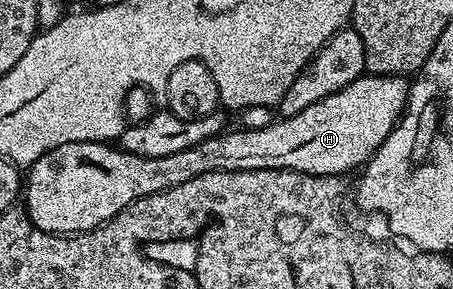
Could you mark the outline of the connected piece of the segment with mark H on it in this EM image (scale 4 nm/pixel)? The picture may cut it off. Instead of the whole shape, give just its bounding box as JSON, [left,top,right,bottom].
[21,75,410,235]

